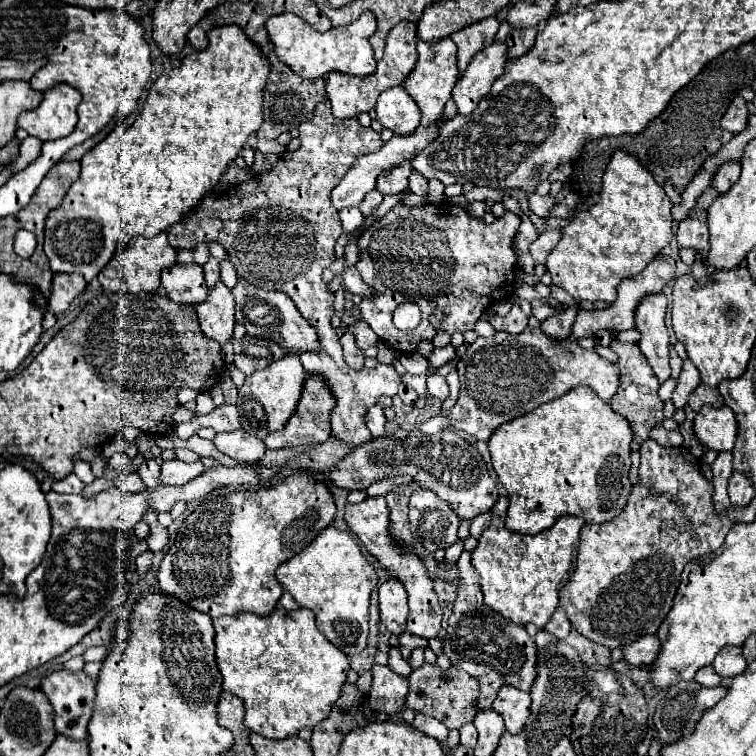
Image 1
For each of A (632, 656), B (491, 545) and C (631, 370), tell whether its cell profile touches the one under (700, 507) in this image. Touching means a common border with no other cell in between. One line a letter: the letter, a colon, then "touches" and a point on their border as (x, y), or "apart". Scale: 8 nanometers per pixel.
A: touches (637, 638)
B: touches (574, 564)
C: touches (641, 443)

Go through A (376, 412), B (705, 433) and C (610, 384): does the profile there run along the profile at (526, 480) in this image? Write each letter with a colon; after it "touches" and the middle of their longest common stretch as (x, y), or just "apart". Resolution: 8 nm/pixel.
A: apart
B: apart
C: touches (550, 401)

